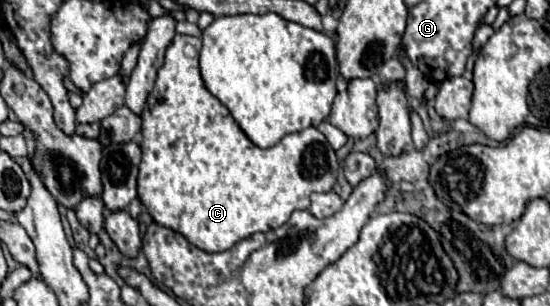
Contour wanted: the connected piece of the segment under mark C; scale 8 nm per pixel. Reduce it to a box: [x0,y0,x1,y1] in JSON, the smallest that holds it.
[137,35,339,253]

